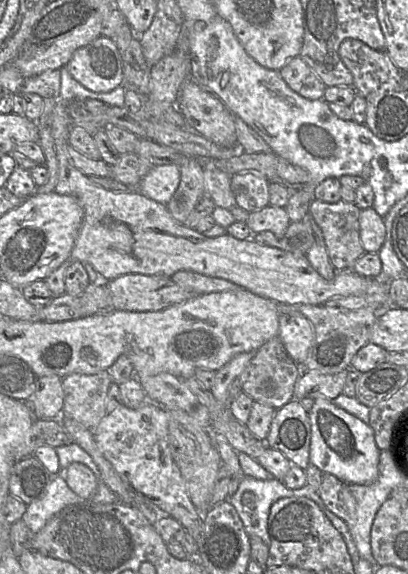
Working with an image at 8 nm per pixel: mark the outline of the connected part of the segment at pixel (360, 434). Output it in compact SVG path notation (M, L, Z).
M323 398L312 401L308 414L311 424L311 465L349 484L367 485L377 479L381 450L368 423Z

